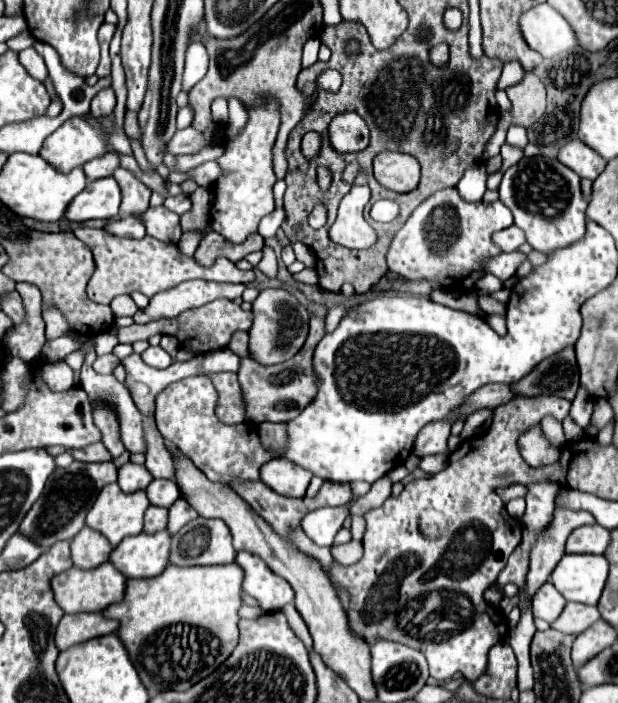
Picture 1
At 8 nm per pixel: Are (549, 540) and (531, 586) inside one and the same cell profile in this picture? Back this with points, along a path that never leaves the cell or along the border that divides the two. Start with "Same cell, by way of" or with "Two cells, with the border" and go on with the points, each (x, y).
Same cell, by way of (542, 573)

